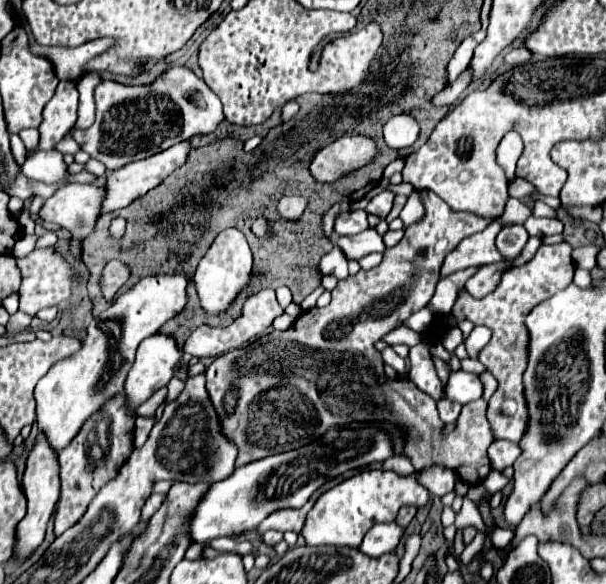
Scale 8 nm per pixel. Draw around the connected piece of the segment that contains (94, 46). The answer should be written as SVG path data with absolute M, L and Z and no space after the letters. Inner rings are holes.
M29 40L29 50L35 56L43 56L51 62L55 74L59 80L73 80L83 70L83 62L89 62L95 54L101 54L107 50L107 40L91 40L81 44L79 48L67 48L67 46L41 46L33 40Z

